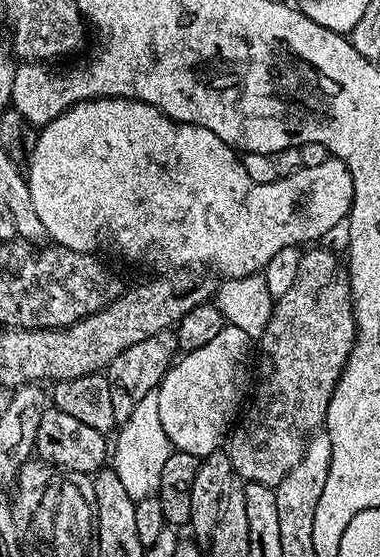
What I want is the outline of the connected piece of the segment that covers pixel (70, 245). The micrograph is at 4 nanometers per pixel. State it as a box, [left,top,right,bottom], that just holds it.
[28,97,354,278]

